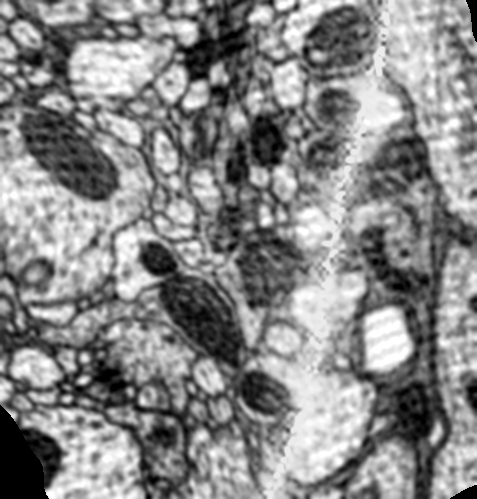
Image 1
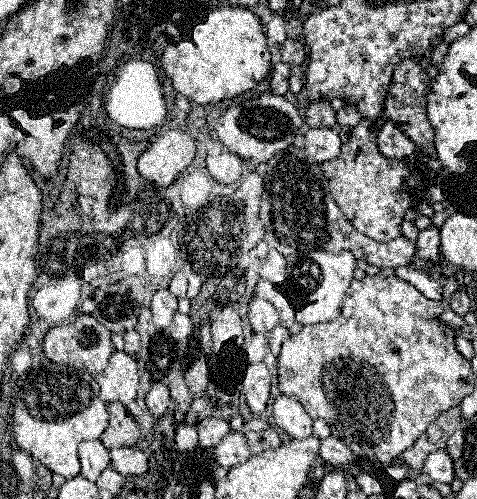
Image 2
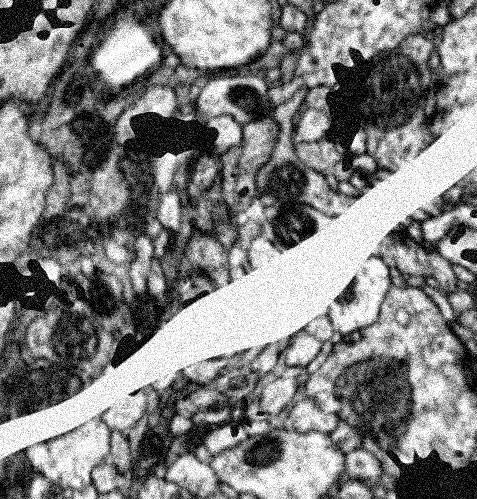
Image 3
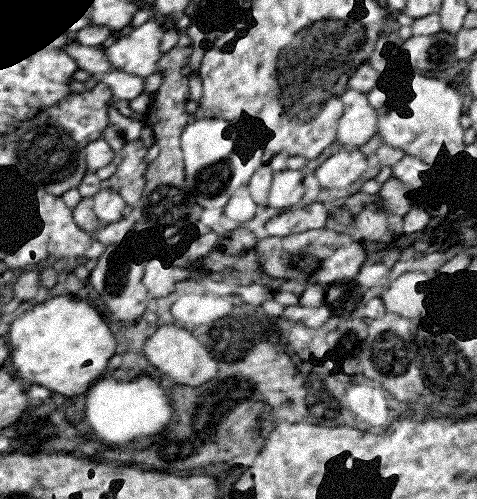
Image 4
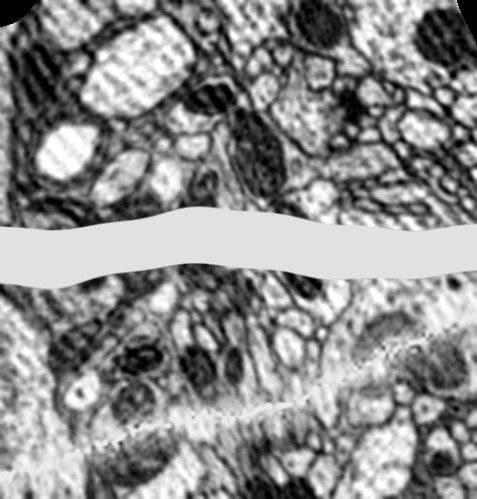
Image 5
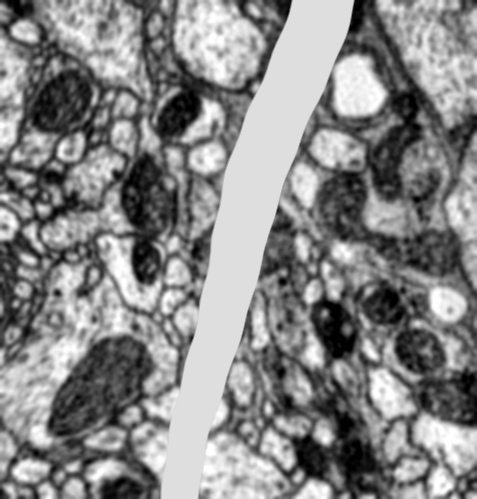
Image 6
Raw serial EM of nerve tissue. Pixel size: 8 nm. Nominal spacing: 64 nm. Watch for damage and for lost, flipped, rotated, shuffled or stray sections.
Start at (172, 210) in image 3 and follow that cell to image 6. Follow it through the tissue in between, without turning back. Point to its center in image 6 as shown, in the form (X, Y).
(301, 243)

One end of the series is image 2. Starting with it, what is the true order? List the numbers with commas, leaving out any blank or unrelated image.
2, 1, 5, 6, 4, 3

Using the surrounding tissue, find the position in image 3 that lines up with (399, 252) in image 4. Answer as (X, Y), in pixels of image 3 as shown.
(163, 407)

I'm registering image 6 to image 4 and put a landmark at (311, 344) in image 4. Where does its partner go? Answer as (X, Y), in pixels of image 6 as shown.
(364, 264)

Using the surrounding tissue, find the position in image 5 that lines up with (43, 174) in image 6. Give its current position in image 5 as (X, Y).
(350, 97)

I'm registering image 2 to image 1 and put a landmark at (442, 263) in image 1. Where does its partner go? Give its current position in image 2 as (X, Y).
(62, 141)

